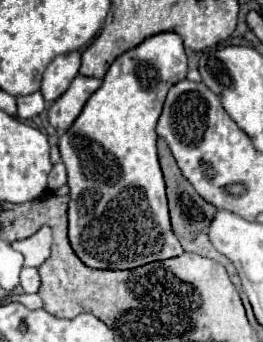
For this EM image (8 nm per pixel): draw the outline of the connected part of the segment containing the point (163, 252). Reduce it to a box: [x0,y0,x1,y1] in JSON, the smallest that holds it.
[60,32,186,270]

